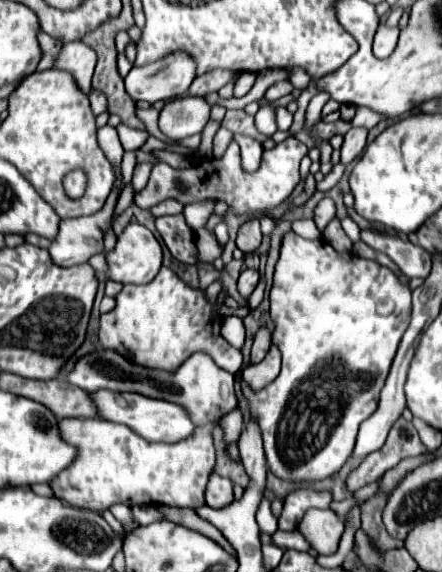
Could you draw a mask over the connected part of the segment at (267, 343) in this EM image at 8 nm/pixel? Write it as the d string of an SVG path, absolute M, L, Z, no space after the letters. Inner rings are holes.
M263 325L263 327L259 327L259 331L255 335L255 341L253 341L251 363L259 363L265 357L265 353L269 351L269 347L271 347L271 331Z

